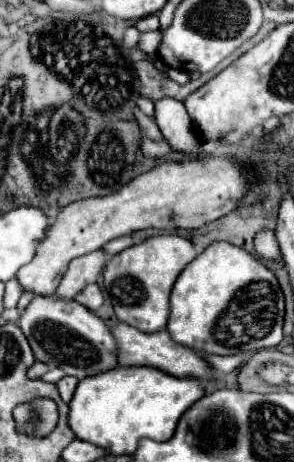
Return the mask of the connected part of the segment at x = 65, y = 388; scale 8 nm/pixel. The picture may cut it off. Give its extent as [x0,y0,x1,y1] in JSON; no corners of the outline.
[56,376,78,402]

